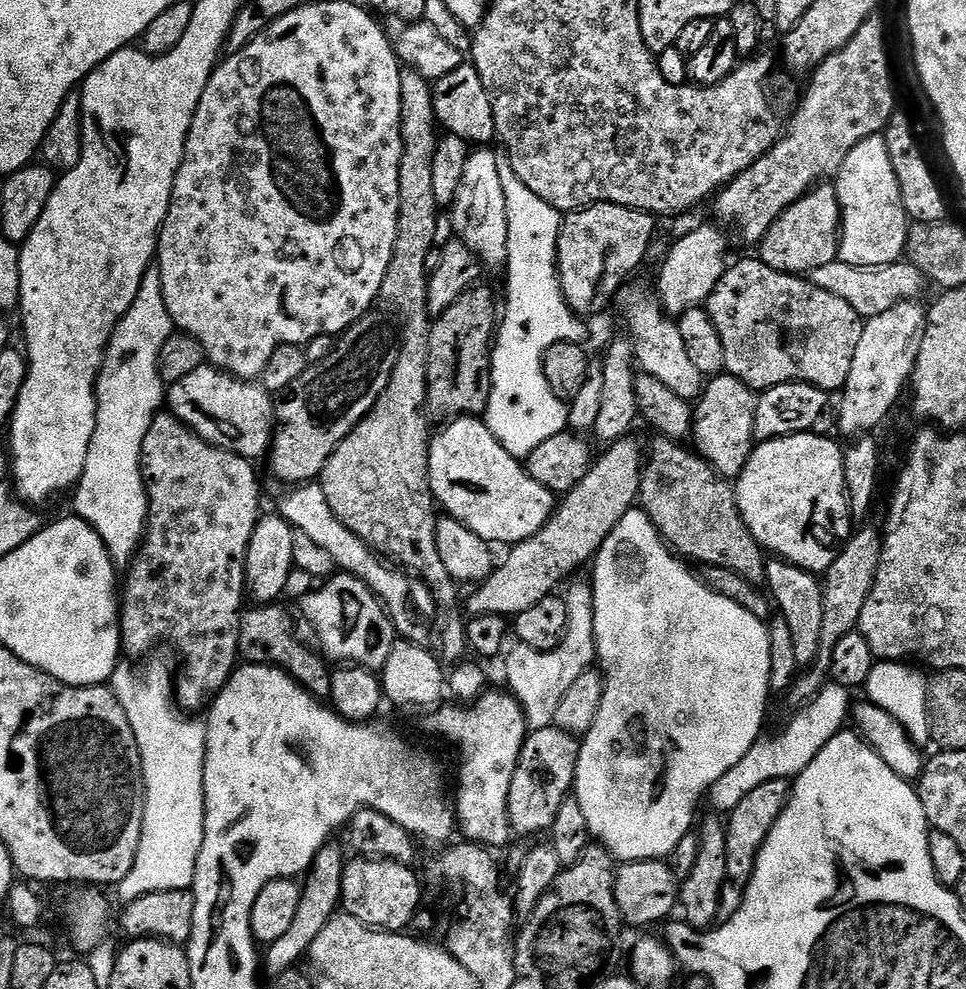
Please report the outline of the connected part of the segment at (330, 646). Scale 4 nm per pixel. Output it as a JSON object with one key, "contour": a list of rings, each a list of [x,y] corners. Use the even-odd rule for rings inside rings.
{"contour":[[[336,574],[321,584],[324,585],[317,592],[310,593],[301,602],[300,616],[308,623],[308,628],[316,639],[315,647],[322,653],[323,659],[337,660],[336,664],[340,666],[383,669],[386,658],[398,640],[392,621],[384,611],[384,605],[376,599],[363,580],[354,576]]]}

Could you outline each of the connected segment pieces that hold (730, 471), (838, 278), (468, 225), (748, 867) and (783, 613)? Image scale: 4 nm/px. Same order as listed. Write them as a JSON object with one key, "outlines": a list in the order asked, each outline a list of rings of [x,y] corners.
{"outlines":[[[[713,376],[703,385],[692,413],[691,447],[717,476],[732,482],[746,466],[754,447],[754,408],[757,397],[736,376]]],[[[833,262],[826,266],[818,266],[818,270],[810,274],[810,279],[814,286],[854,306],[854,310],[862,318],[884,314],[898,303],[911,301],[918,297],[916,295],[919,294],[920,287],[926,284],[925,277],[920,275],[911,262],[887,264],[885,268],[855,268],[849,264]]],[[[490,148],[471,151],[463,166],[458,190],[450,205],[449,217],[454,236],[481,263],[503,265],[508,259],[508,219],[505,212],[505,195],[498,178],[499,158]]],[[[775,780],[766,782],[763,786],[746,794],[734,810],[727,813],[724,833],[726,834],[726,874],[722,894],[718,902],[717,917],[721,921],[729,920],[744,901],[744,889],[748,887],[748,879],[752,876],[752,868],[756,864],[758,854],[784,807],[788,805],[790,795],[790,784],[786,780]]],[[[772,558],[767,561],[764,570],[764,580],[768,584],[767,591],[774,601],[774,608],[778,613],[779,619],[786,622],[790,630],[790,642],[794,642],[794,658],[797,665],[808,666],[813,663],[812,659],[822,652],[820,646],[820,635],[822,634],[822,584],[819,579],[811,572],[804,572],[801,568],[795,568],[786,560]]]]}

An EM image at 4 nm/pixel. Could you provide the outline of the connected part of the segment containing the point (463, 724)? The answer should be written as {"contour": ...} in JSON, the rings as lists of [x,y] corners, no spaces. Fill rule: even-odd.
{"contour":[[[507,691],[488,692],[476,697],[468,708],[444,708],[431,713],[428,728],[456,747],[460,769],[456,772],[454,820],[465,841],[497,850],[510,837],[508,794],[524,740],[529,734],[524,711],[515,696]]]}

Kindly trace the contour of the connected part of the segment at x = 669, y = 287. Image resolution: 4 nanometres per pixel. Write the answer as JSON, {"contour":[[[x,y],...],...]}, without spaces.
{"contour":[[[696,228],[693,232],[686,233],[669,250],[668,257],[660,268],[660,296],[658,295],[665,313],[679,314],[687,308],[703,305],[716,288],[717,282],[724,277],[724,251],[728,244],[719,232],[721,229],[716,228]]]}

